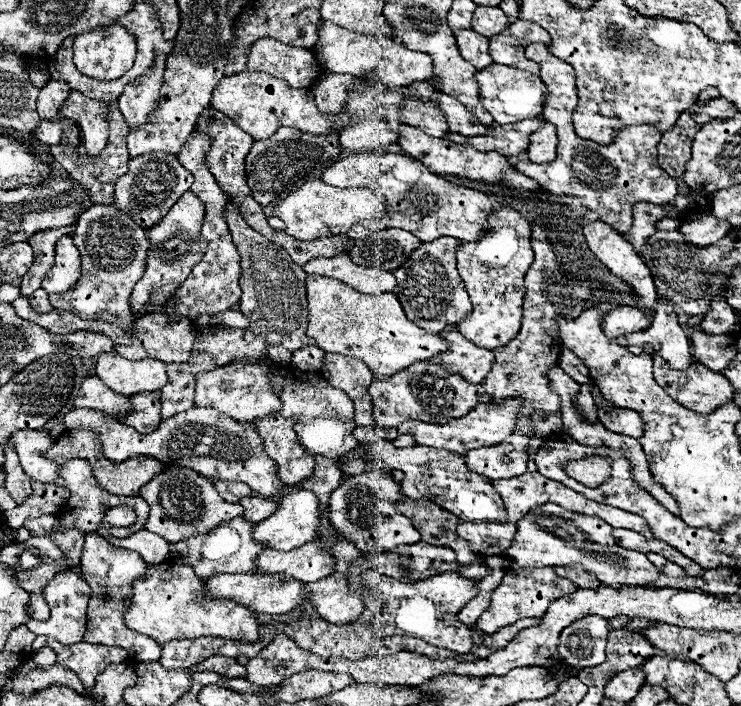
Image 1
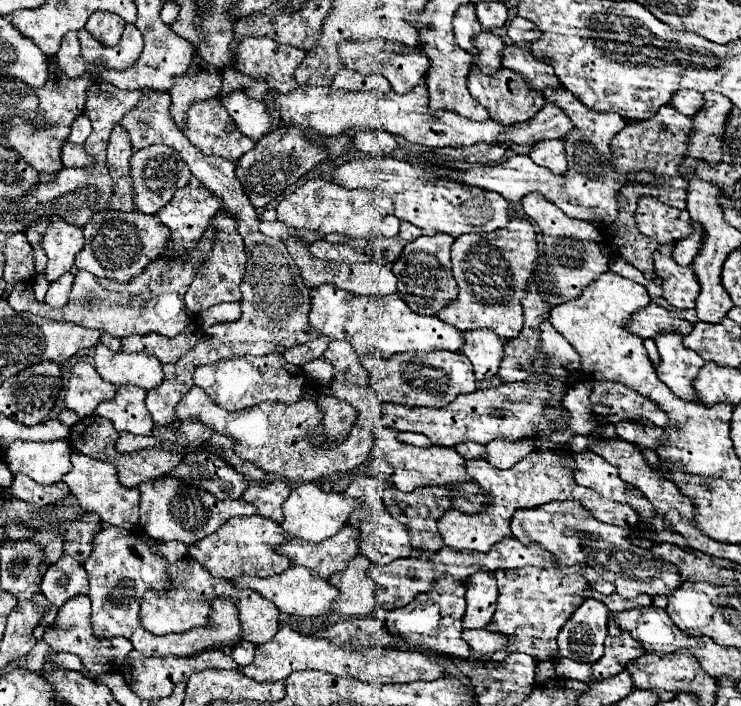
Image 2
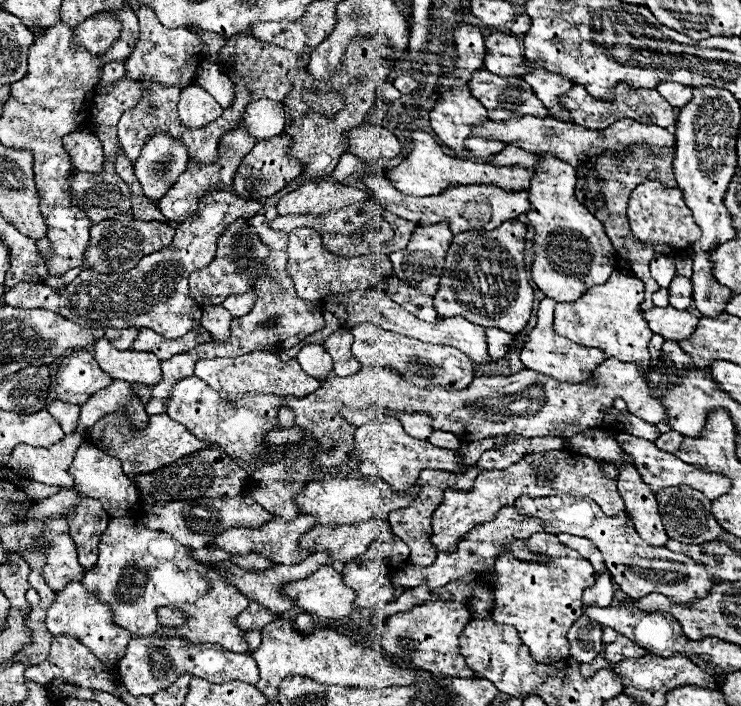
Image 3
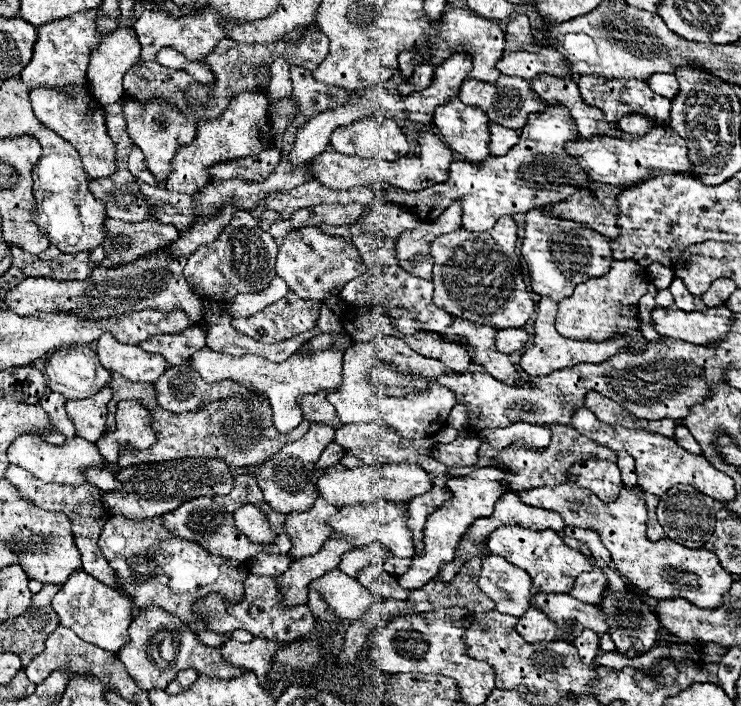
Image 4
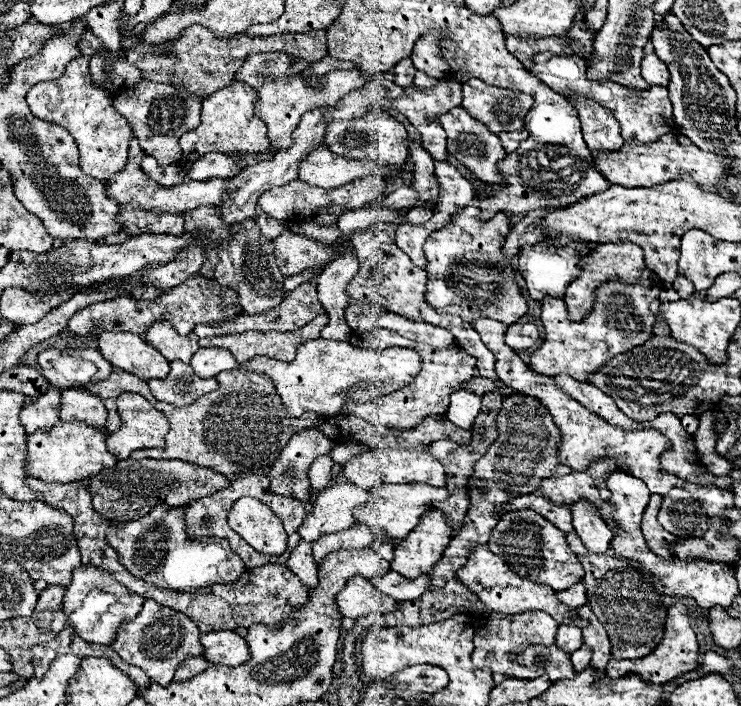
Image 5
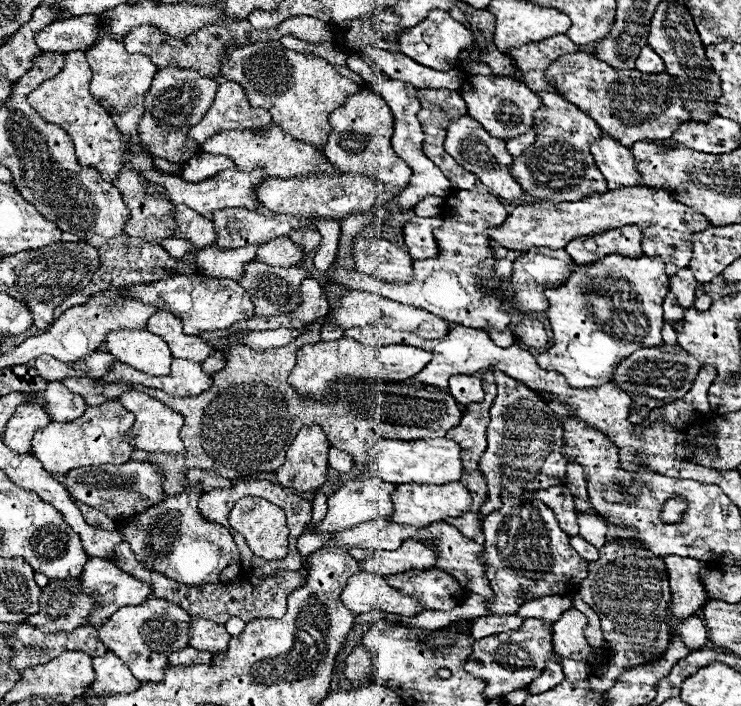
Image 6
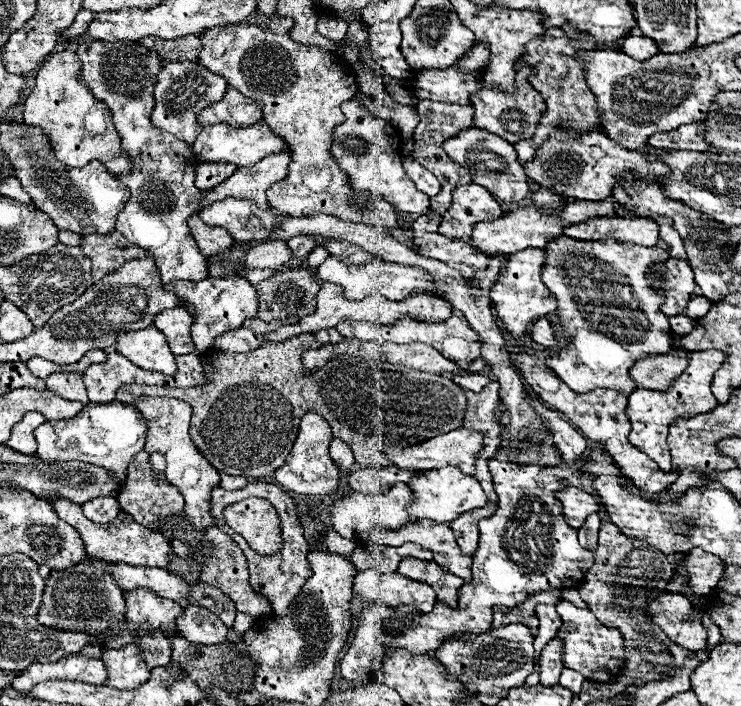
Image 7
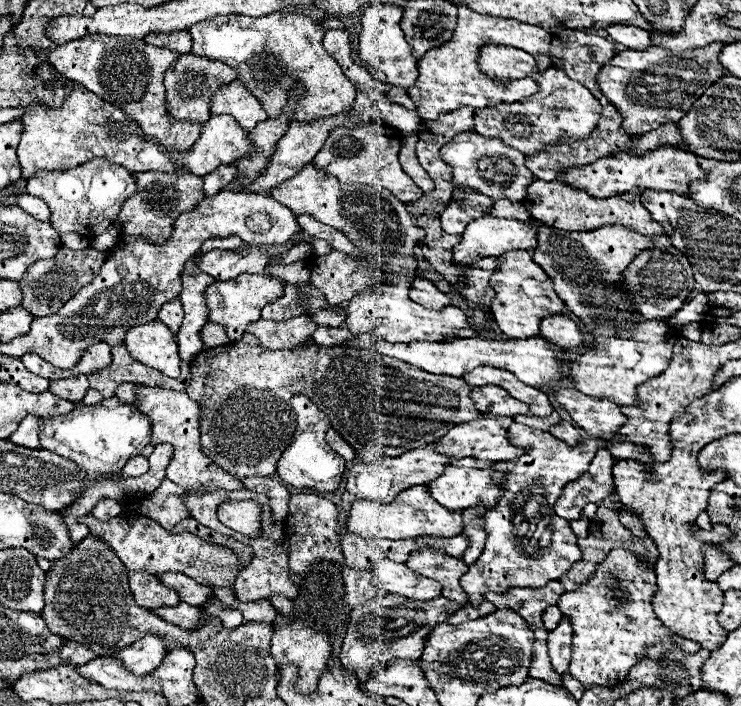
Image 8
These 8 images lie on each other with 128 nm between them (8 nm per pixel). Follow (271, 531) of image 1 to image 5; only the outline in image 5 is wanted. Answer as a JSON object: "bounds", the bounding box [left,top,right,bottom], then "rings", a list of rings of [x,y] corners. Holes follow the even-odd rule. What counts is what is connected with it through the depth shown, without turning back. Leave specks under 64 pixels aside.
{"bounds":[342,446,446,490],"rings":[[[390,446],[374,448],[370,452],[362,452],[356,458],[348,460],[342,466],[342,470],[348,482],[368,490],[380,484],[404,484],[404,482],[422,482],[422,484],[430,484],[438,488],[446,486],[446,468],[430,454],[430,446],[420,446],[416,450],[400,450]]]}

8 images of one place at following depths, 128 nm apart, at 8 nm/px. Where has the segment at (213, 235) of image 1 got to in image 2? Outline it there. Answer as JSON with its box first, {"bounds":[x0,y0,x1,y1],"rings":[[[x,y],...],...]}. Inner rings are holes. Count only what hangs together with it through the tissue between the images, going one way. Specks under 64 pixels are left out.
{"bounds":[184,214,246,312],"rings":[[[216,214],[214,218],[214,226],[218,228],[216,238],[214,238],[214,246],[212,252],[208,254],[206,262],[198,268],[198,274],[194,276],[192,284],[188,286],[188,292],[184,296],[184,302],[190,310],[194,312],[202,312],[206,308],[212,308],[220,302],[238,302],[242,292],[240,292],[240,284],[242,278],[246,274],[246,250],[244,250],[244,240],[242,236],[236,232],[236,222],[224,214]]]}

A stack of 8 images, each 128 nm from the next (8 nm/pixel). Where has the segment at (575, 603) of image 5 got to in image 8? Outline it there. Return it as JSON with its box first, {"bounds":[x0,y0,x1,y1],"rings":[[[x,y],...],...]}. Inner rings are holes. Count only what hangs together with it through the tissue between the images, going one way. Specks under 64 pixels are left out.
{"bounds":[544,606,562,630],"rings":[[[552,606],[552,608],[548,608],[546,612],[544,612],[544,628],[546,630],[554,630],[558,624],[560,624],[560,620],[562,620],[562,612],[558,610],[558,606]]]}

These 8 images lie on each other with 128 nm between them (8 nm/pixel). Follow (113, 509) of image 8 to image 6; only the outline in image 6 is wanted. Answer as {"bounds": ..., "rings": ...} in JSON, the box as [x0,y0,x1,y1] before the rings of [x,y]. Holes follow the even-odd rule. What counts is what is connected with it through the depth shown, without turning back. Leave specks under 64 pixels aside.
{"bounds":[76,502,116,530],"rings":[[[76,502],[76,506],[78,506],[78,510],[84,514],[84,518],[86,518],[86,522],[88,522],[90,526],[104,528],[104,530],[114,530],[116,522],[114,522],[112,518],[108,518],[102,510],[96,510],[96,508],[86,506],[86,504],[80,504],[80,502]]]}

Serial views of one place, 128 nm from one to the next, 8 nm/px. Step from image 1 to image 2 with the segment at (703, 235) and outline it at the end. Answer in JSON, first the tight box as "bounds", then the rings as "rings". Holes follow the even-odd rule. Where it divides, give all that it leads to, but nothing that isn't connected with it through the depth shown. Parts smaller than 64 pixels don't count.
{"bounds":[672,222,702,266],"rings":[[[694,222],[694,232],[692,238],[684,238],[680,242],[676,242],[672,258],[680,264],[680,266],[690,266],[692,258],[696,256],[696,250],[700,248],[700,238],[702,238],[702,226],[698,222]]]}

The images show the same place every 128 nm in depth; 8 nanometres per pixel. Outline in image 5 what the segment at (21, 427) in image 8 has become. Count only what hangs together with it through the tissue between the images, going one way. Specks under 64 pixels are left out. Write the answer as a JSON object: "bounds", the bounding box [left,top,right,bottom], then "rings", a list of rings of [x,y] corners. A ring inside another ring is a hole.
{"bounds":[20,388,60,434],"rings":[[[56,388],[38,396],[34,402],[26,402],[20,410],[20,424],[24,426],[26,434],[52,428],[58,422],[58,404],[60,392]]]}

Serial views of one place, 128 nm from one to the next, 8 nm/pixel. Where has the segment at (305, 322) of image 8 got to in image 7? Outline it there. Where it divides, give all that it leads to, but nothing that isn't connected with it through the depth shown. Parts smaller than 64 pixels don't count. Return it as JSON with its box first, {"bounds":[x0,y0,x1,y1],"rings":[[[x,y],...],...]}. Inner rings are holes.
{"bounds":[244,318,290,334],"rings":[[[248,318],[246,322],[244,322],[244,326],[246,328],[250,328],[254,334],[270,334],[270,332],[274,332],[278,326],[282,326],[282,322],[290,322],[290,320],[270,320],[270,322],[262,322],[260,318]]]}

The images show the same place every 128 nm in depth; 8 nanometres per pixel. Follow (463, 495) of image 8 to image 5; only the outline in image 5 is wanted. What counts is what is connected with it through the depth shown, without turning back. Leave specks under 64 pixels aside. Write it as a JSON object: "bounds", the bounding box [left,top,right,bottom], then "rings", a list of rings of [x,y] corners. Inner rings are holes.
{"bounds":[356,484,450,544],"rings":[[[400,484],[400,486],[378,486],[374,490],[372,502],[364,506],[364,510],[356,510],[356,522],[370,526],[378,536],[380,528],[384,530],[382,534],[390,534],[396,538],[396,544],[402,542],[416,526],[418,518],[430,508],[432,502],[446,500],[450,492],[446,488],[432,488],[428,484]]]}

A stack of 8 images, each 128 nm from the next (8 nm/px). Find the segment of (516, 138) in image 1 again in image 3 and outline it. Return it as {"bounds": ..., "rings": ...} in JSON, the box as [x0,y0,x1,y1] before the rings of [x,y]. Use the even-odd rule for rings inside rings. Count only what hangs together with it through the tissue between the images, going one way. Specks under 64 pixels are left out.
{"bounds":[562,86,676,130],"rings":[[[574,86],[570,90],[570,94],[564,96],[562,104],[572,112],[572,120],[576,124],[582,124],[588,130],[604,130],[620,118],[634,118],[644,124],[656,124],[656,126],[666,126],[666,128],[672,128],[676,124],[674,108],[664,98],[660,98],[660,94],[656,94],[656,90],[648,90],[648,88],[628,86],[628,90],[614,90],[610,100],[598,100],[598,98],[590,96],[584,86]]]}

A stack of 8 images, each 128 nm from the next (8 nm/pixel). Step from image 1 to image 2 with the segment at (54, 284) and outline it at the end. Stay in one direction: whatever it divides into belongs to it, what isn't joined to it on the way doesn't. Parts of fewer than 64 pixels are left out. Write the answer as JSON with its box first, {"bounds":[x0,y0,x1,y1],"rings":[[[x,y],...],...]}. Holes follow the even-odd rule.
{"bounds":[42,216,84,282],"rings":[[[58,216],[48,218],[48,228],[42,238],[42,250],[48,258],[46,276],[50,282],[70,272],[76,254],[84,248],[84,228],[70,224]]]}

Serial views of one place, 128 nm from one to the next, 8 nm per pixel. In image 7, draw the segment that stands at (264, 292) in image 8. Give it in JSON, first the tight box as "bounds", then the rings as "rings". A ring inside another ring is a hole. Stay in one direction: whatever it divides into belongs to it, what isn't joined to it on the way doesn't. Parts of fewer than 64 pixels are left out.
{"bounds":[164,278,260,350],"rings":[[[206,278],[202,282],[176,282],[176,284],[164,284],[166,290],[172,290],[180,296],[182,304],[190,304],[196,308],[196,324],[192,324],[192,338],[196,340],[196,346],[208,346],[208,350],[214,346],[214,338],[222,336],[224,332],[242,328],[246,318],[256,318],[260,298],[256,294],[256,288],[246,278]]]}

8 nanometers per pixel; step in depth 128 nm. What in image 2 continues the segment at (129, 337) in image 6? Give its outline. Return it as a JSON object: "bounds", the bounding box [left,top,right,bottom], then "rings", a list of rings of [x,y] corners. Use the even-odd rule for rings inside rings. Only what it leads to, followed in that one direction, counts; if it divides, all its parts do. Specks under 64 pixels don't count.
{"bounds":[94,344,162,390],"rings":[[[96,344],[94,366],[98,374],[114,386],[128,384],[152,390],[162,382],[162,362],[150,354],[112,352],[104,344]]]}

